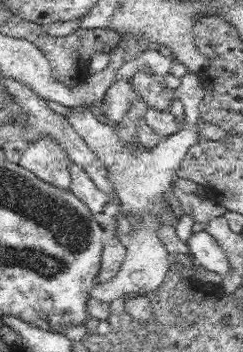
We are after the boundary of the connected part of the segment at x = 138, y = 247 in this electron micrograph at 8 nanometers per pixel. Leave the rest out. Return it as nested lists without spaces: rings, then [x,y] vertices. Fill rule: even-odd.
[[[186,72],[181,77],[181,82],[176,89],[176,95],[184,105],[186,119],[183,127],[167,138],[161,138],[159,143],[152,148],[140,146],[135,151],[124,147],[124,139],[120,139],[114,131],[112,124],[102,123],[98,116],[91,110],[76,113],[69,110],[66,115],[68,121],[76,129],[76,132],[85,140],[85,143],[93,150],[93,153],[104,163],[107,175],[115,188],[116,198],[121,205],[122,214],[127,216],[130,212],[137,214],[139,222],[128,218],[132,225],[129,240],[126,242],[127,253],[119,271],[112,279],[107,281],[96,280],[93,288],[89,291],[92,298],[100,302],[110,304],[118,297],[146,295],[147,292],[158,289],[163,280],[170,274],[172,255],[158,238],[160,230],[161,206],[164,204],[164,193],[173,187],[177,178],[177,170],[189,148],[200,140],[200,126],[203,120],[199,112],[200,102],[203,100],[205,88],[203,74]]]

